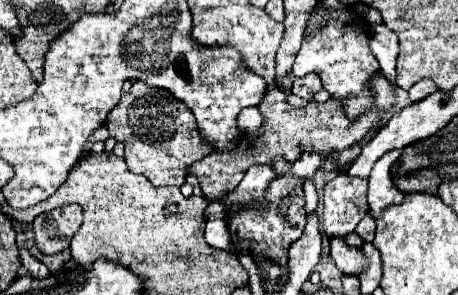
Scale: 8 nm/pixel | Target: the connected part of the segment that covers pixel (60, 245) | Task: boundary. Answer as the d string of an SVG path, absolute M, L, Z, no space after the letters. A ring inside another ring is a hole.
M67 204L51 212L39 214L33 222L35 242L41 252L57 254L69 248L69 240L83 222L83 210L79 204Z

